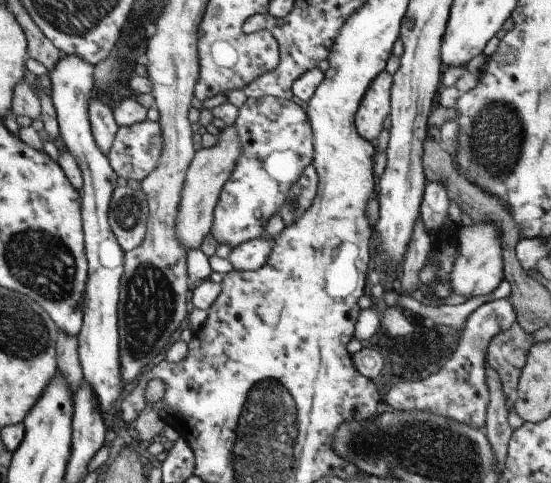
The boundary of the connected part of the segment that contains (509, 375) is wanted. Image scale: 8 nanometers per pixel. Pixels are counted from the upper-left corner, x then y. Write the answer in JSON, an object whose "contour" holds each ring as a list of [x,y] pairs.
{"contour":[[[517,321],[509,329],[489,339],[484,359],[499,376],[505,397],[511,389],[517,389],[529,347],[535,341],[531,334],[521,329]]]}

